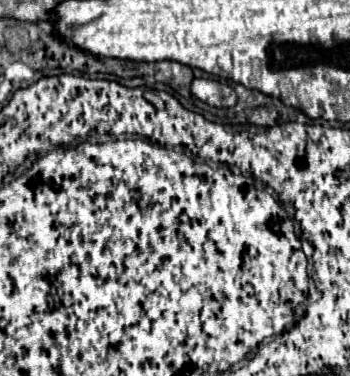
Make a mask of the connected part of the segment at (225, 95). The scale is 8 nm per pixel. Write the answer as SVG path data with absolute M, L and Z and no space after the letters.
M194 79L192 93L212 107L232 107L238 101L236 93L228 85L214 79Z

